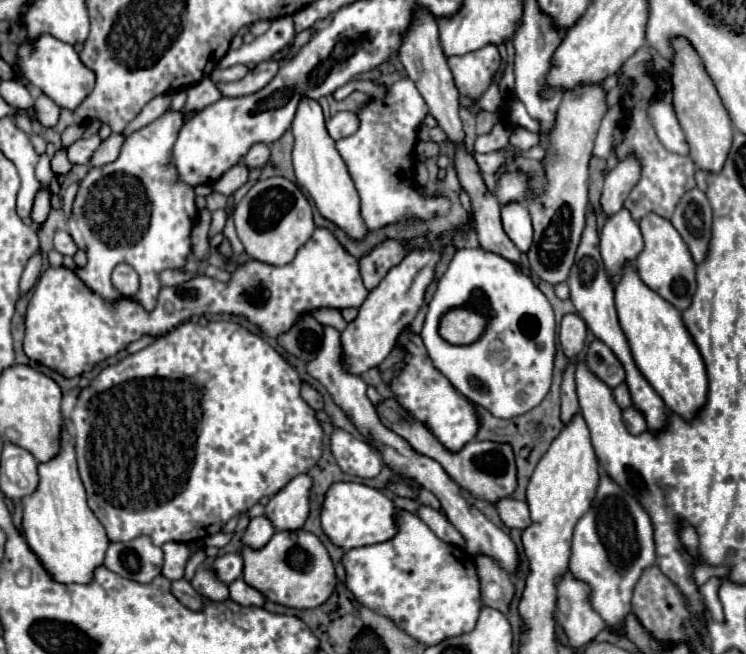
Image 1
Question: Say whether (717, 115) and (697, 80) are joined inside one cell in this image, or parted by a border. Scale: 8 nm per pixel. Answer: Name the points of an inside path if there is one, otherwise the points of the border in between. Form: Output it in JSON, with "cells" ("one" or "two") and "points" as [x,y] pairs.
{"cells":"one","points":[[705,101]]}

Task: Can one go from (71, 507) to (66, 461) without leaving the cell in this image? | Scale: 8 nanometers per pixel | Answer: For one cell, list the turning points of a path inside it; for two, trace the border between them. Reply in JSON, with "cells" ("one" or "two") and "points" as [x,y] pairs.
{"cells":"one","points":[[67,484]]}

